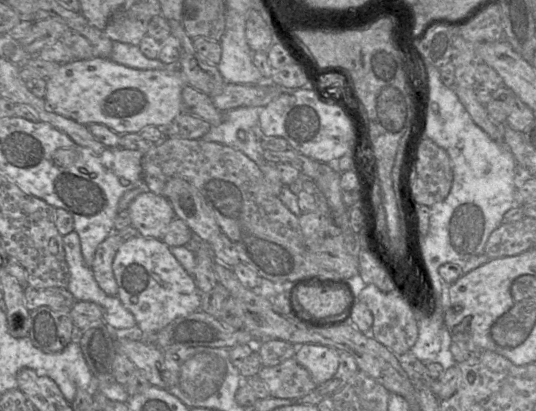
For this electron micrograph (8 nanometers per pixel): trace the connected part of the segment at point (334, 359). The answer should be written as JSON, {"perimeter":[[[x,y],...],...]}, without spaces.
{"perimeter":[[[317,344],[296,347],[294,359],[309,372],[317,385],[327,382],[337,372],[339,365],[337,350]]]}

